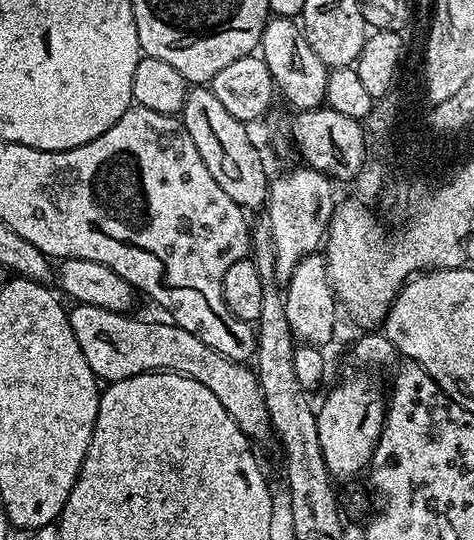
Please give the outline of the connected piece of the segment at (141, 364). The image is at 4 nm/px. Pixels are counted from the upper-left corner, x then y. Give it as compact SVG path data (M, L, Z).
M75 304L73 308L69 310L70 326L95 377L109 383L141 373L182 373L185 377L196 379L196 383L204 383L204 387L208 387L208 391L212 391L212 395L224 403L224 411L232 415L240 431L244 431L247 437L257 439L271 436L266 396L260 389L257 372L249 364L220 355L220 351L200 343L192 331L184 331L184 327L166 319L141 321L135 315L113 313L104 307L91 305Z

